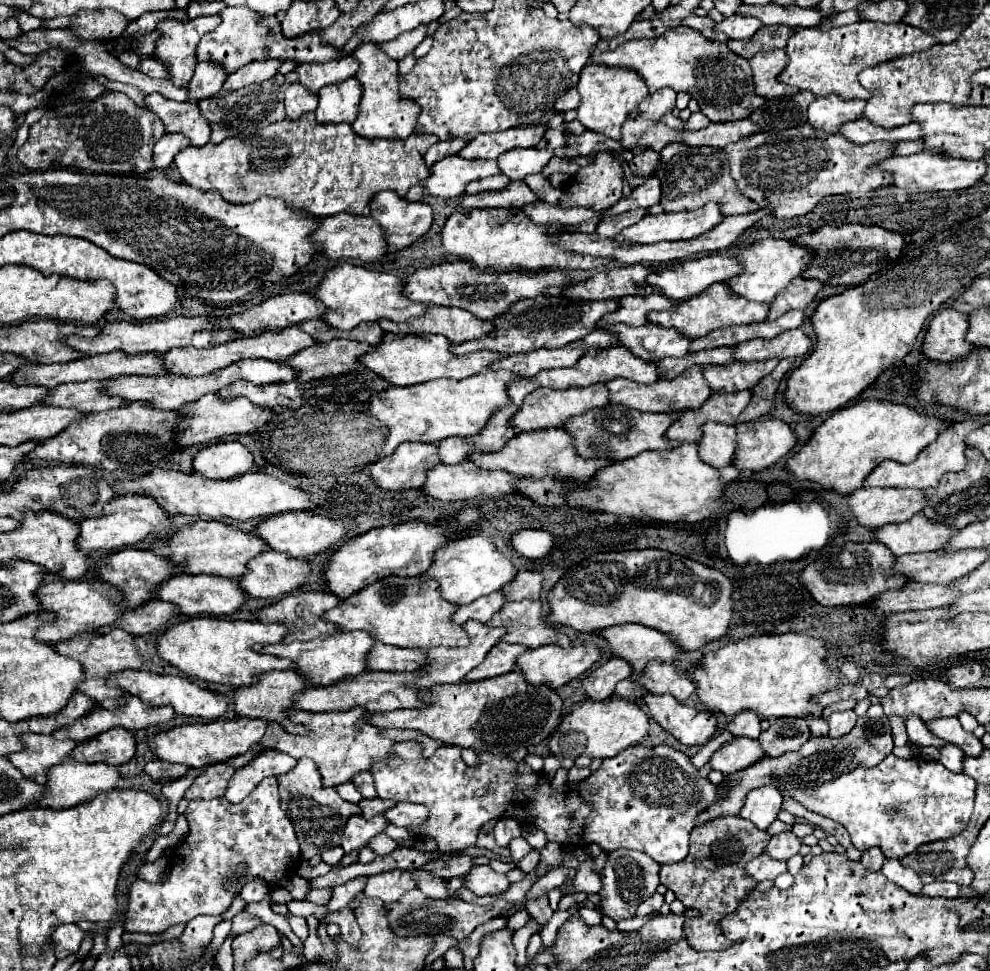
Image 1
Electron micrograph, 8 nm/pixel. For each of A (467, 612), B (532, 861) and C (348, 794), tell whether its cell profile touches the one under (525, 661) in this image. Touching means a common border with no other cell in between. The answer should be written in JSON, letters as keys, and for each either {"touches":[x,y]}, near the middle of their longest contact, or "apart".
{"A":"apart","B":"apart","C":"apart"}

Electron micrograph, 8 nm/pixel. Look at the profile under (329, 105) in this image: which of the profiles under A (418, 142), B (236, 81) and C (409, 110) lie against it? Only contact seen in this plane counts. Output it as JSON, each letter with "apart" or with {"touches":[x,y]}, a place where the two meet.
{"A":"apart","B":"apart","C":{"touches":[359,99]}}

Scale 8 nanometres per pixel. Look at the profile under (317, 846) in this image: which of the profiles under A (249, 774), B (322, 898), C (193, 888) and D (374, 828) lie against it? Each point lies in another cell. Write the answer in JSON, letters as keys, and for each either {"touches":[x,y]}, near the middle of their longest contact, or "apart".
{"A":{"touches":[288,770]},"B":"apart","C":{"touches":[289,818]},"D":{"touches":[345,826]}}

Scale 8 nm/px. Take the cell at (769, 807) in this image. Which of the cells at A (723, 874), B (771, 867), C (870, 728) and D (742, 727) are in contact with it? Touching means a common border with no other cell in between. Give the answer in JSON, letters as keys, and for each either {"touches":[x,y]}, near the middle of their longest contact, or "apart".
{"A":{"touches":[751,822]},"B":"apart","C":{"touches":[749,791]},"D":"apart"}

